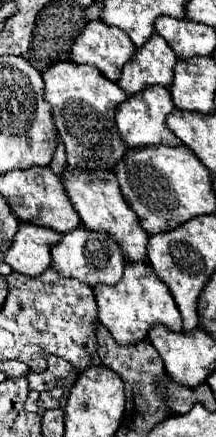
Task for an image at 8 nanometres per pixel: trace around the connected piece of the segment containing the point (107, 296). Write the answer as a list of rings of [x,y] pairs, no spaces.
[[[125,266],[119,286],[95,286],[95,300],[99,308],[99,322],[111,332],[115,342],[121,346],[135,346],[147,340],[147,334],[155,326],[165,326],[171,332],[181,330],[181,314],[169,294],[169,290],[155,278],[151,266]]]

